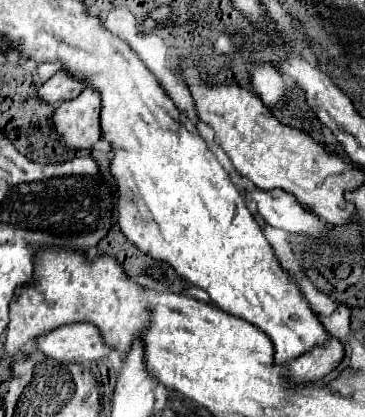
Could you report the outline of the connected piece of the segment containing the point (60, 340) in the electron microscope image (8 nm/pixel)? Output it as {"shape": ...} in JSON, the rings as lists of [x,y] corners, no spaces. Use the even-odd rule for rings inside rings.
{"shape":[[[90,322],[66,324],[40,338],[38,350],[58,362],[88,364],[110,354],[110,346],[100,336],[100,330]]]}

